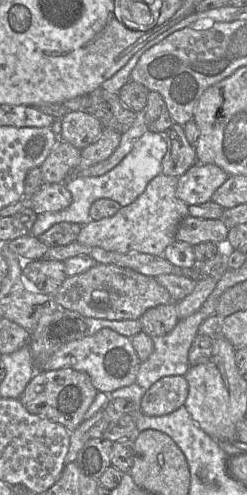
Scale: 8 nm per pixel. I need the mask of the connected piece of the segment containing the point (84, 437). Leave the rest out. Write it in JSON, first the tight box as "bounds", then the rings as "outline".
{"bounds":[65,409,109,464],"outline":[[[104,409],[96,412],[90,419],[82,423],[70,432],[70,444],[65,457],[65,464],[75,462],[79,451],[91,439],[102,438],[104,431],[109,427],[104,417]]]}

